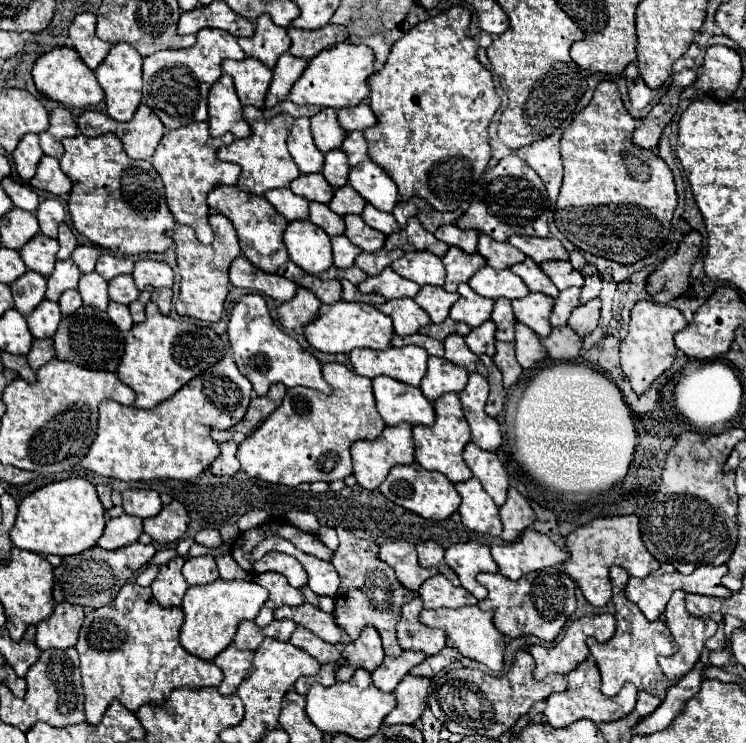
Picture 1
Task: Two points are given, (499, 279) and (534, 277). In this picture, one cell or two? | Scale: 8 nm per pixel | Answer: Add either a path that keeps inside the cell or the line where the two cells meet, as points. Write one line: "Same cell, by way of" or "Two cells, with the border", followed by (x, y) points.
Two cells, with the border (510, 269), (512, 270), (512, 272), (514, 272), (514, 274), (517, 274), (522, 279), (522, 282), (524, 282), (524, 284), (526, 284), (529, 293)

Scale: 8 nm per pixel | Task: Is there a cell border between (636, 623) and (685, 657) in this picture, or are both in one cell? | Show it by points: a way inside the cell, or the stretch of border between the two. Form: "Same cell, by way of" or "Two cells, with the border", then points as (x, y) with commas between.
Two cells, with the border (665, 622), (672, 633), (674, 642), (677, 644), (677, 652), (674, 655), (657, 657), (658, 664), (667, 681)

